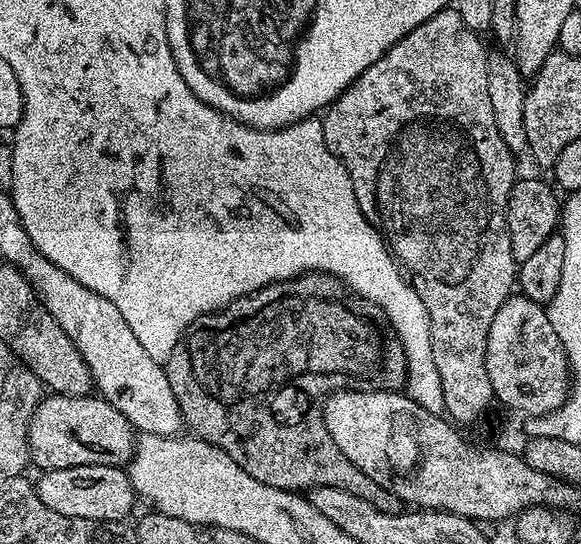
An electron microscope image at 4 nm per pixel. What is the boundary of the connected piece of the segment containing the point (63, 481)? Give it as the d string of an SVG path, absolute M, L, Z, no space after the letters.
M77 465L69 469L44 471L38 476L37 490L41 501L49 509L65 517L102 519L104 523L118 523L126 520L131 506L137 503L137 496L130 477L123 467L109 465Z

